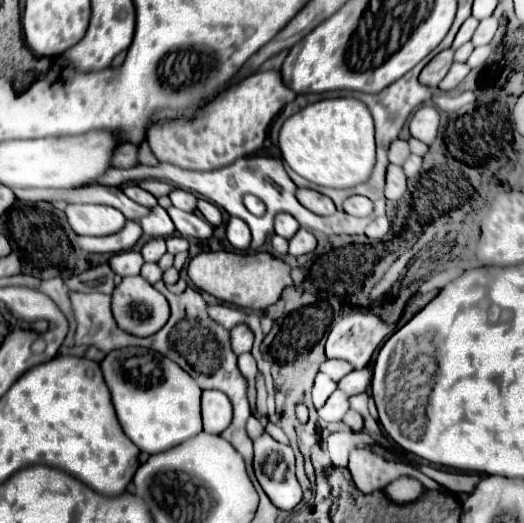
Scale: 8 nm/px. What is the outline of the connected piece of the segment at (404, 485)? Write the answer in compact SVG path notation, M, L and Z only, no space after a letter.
M396 478L384 488L384 492L394 498L394 502L412 502L420 496L420 492L424 492L424 486L414 478Z

